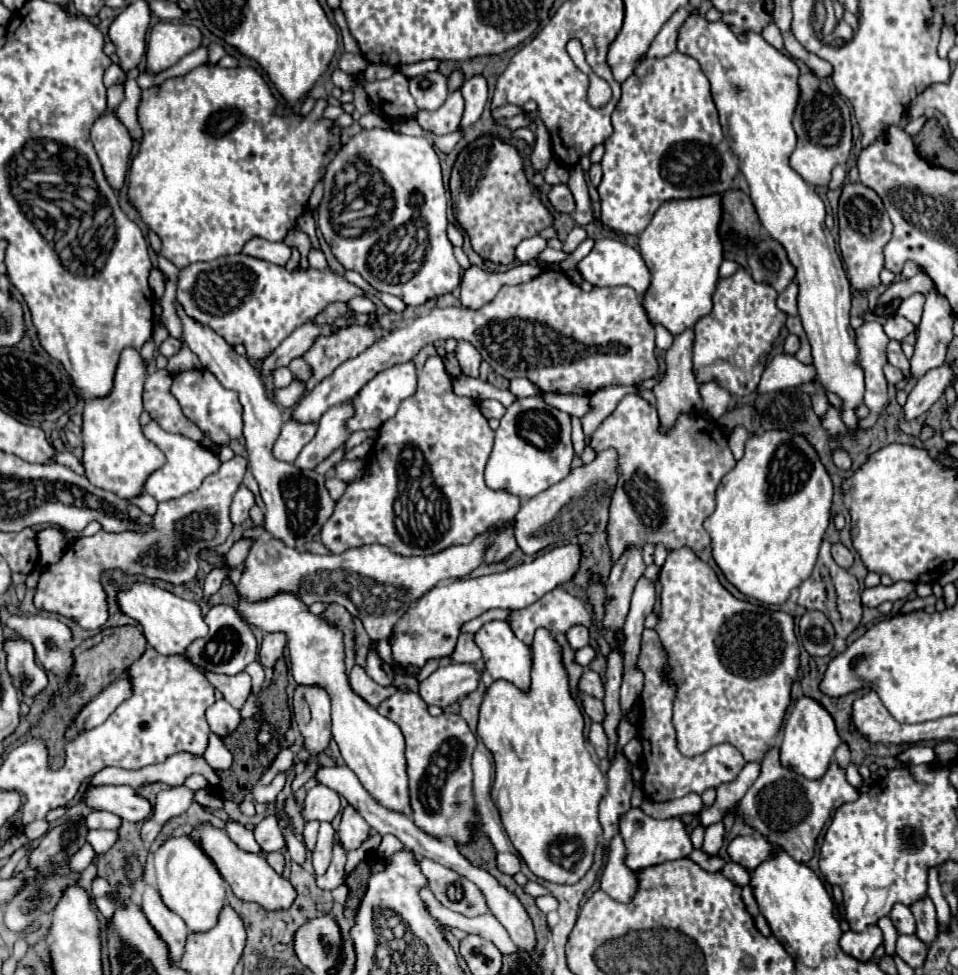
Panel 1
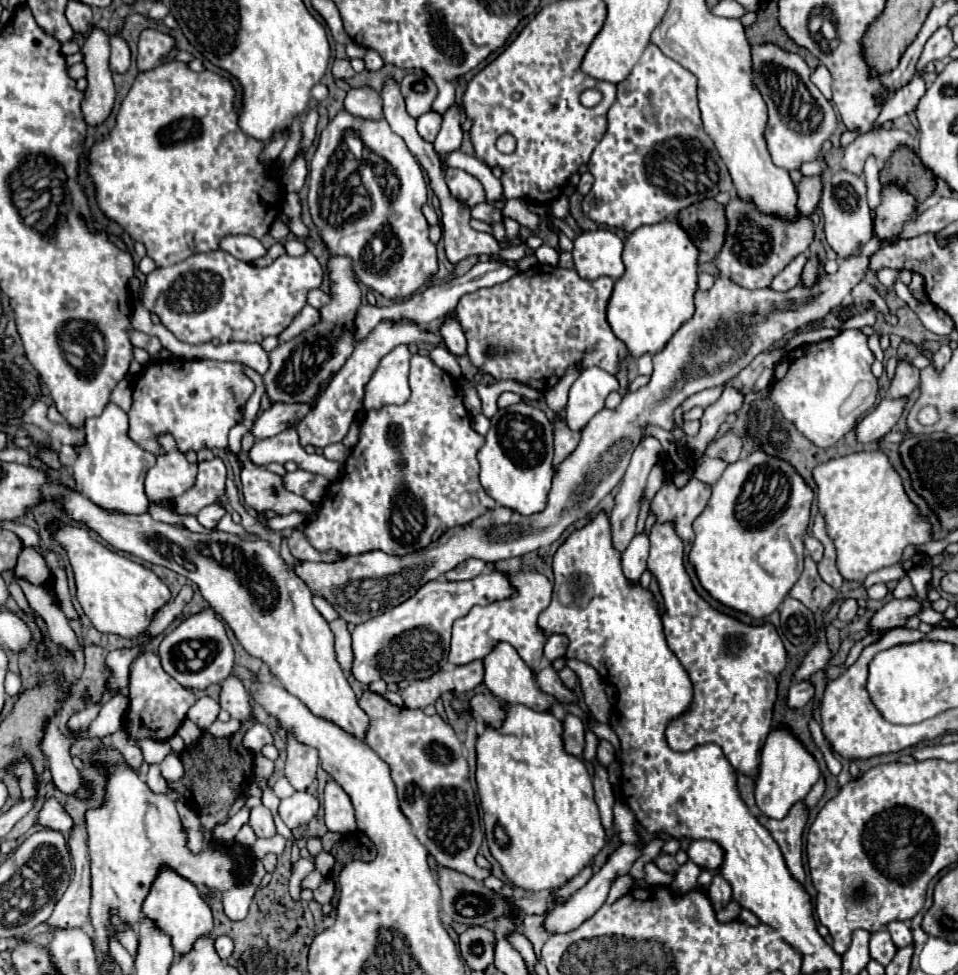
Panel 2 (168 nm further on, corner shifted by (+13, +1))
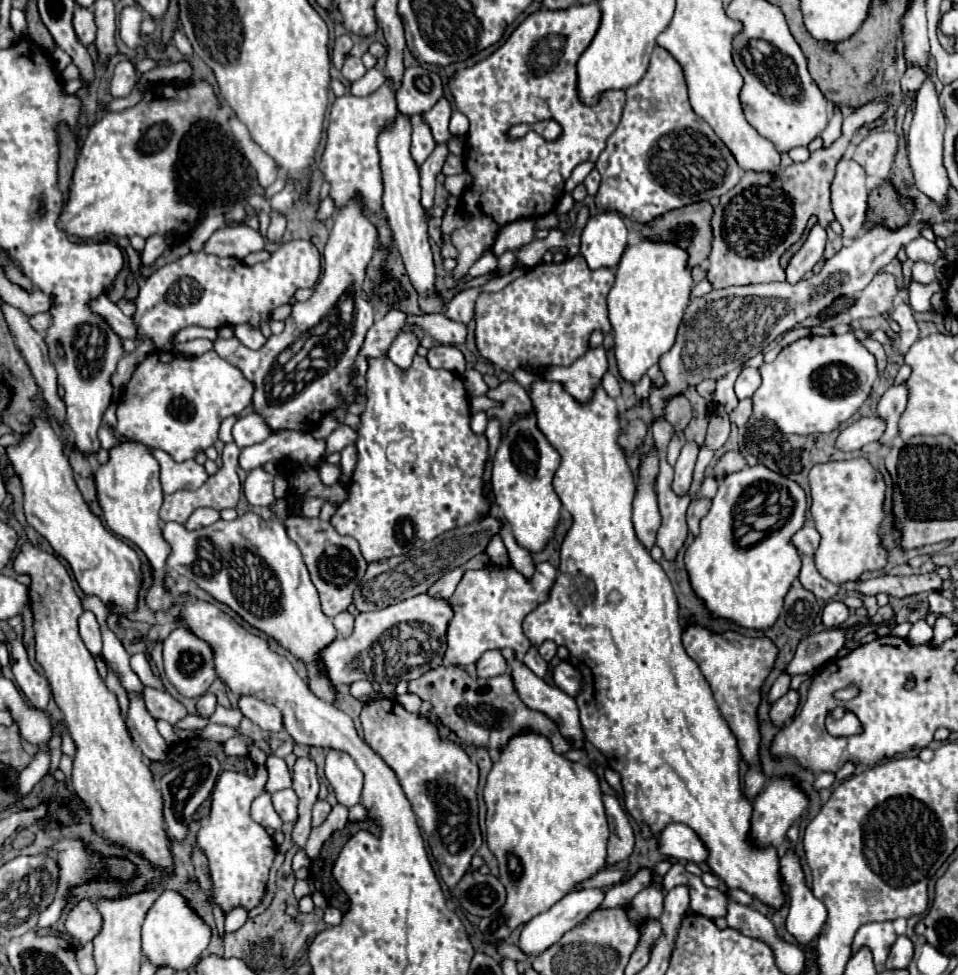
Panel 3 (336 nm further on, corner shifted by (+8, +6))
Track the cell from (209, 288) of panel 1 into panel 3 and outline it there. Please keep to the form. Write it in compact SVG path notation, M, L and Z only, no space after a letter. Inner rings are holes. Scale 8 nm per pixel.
M288 241L282 243L278 251L270 253L270 257L262 263L256 263L252 267L244 265L238 259L222 259L216 255L208 255L204 251L200 253L188 253L172 263L162 265L158 271L154 271L142 285L140 293L134 299L136 311L132 315L132 321L138 329L136 339L144 341L150 339L152 345L160 351L174 349L174 337L180 329L198 325L198 327L224 327L224 325L238 325L240 321L248 321L250 325L260 325L260 319L270 317L270 313L280 307L282 303L288 303L298 289L312 289L320 275L320 253L310 241Z

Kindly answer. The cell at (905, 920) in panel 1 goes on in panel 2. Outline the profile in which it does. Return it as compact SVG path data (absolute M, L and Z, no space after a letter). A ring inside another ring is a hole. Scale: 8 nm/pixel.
M889 922L887 930L889 930L889 934L891 934L897 948L903 948L903 946L911 944L911 940L913 940L911 930L909 930L909 926L905 922Z

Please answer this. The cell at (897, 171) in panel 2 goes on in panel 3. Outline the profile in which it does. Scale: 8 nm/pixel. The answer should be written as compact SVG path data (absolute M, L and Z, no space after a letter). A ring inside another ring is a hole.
M882 185L868 195L866 225L884 225L890 231L898 231L908 223L910 217L904 217L904 211L912 213L912 203L902 199L892 185Z

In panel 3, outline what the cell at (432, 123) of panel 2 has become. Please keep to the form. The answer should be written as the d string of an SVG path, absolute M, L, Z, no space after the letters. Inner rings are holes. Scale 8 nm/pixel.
M420 115L412 117L412 147L410 147L410 155L416 163L416 167L420 167L428 155L434 151L436 143L432 141L432 133L428 133L428 129L424 129L424 123L420 119Z

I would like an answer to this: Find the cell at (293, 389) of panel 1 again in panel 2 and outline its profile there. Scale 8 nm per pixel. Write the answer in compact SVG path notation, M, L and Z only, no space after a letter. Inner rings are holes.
M157 360L143 370L133 384L133 406L129 410L129 434L149 450L149 438L159 432L171 432L177 440L179 450L201 450L201 448L227 448L227 434L239 422L239 406L253 394L255 384L241 372L237 362L219 360Z

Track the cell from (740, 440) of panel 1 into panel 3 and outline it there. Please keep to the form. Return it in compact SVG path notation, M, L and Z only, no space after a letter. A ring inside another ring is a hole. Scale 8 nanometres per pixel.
M708 477L708 479L702 483L702 487L700 487L700 491L698 491L698 497L700 497L700 499L712 499L712 497L716 495L716 489L718 489L718 481L716 481L714 477Z

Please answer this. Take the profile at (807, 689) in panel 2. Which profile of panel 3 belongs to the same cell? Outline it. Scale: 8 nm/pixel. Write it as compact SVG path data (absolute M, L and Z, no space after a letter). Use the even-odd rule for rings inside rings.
M788 691L784 697L780 697L772 707L770 707L770 721L776 727L782 727L788 719L794 717L798 707L798 693Z

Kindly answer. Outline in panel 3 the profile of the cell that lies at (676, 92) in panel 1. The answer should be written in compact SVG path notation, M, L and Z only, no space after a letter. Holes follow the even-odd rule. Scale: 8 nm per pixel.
M660 47L652 51L650 67L642 81L626 89L626 107L622 121L618 129L608 137L606 149L596 161L596 169L602 175L602 183L596 193L596 205L604 211L616 211L620 215L626 215L628 219L638 223L650 223L666 211L680 209L696 201L710 201L712 197L720 197L728 189L732 189L744 175L722 139L704 119L700 119L692 111L680 65L676 65L676 59Z

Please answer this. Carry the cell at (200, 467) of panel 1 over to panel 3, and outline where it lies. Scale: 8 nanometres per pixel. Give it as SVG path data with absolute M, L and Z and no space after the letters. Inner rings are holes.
M152 449L152 455L160 463L160 483L164 493L174 493L180 489L198 489L208 479L204 467L198 465L194 459L178 463L160 449Z

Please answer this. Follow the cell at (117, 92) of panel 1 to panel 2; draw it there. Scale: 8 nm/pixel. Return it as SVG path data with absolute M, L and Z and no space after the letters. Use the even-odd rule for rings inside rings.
M111 34L111 38L109 38L109 48L111 48L109 70L111 70L111 72L127 72L129 62L131 62L131 52L129 52L127 42L125 42L119 34Z

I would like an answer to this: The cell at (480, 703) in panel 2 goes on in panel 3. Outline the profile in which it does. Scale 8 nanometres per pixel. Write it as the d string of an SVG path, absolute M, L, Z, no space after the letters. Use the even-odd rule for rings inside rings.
M440 665L424 673L420 679L410 681L408 693L414 693L422 701L428 701L432 705L430 707L432 721L448 727L466 745L502 751L514 735L518 735L520 731L532 731L548 737L556 753L566 753L570 749L570 741L566 741L560 735L558 727L548 717L544 717L538 711L532 711L520 701L510 673L490 679L480 679L480 677L470 677L460 667Z

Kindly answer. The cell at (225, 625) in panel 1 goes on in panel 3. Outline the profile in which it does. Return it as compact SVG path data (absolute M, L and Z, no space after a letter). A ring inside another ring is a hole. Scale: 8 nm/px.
M176 627L164 641L164 673L180 695L184 697L204 695L212 681L216 679L216 671L212 669L212 649L208 649L208 645L204 645L204 641L192 635L186 627Z

